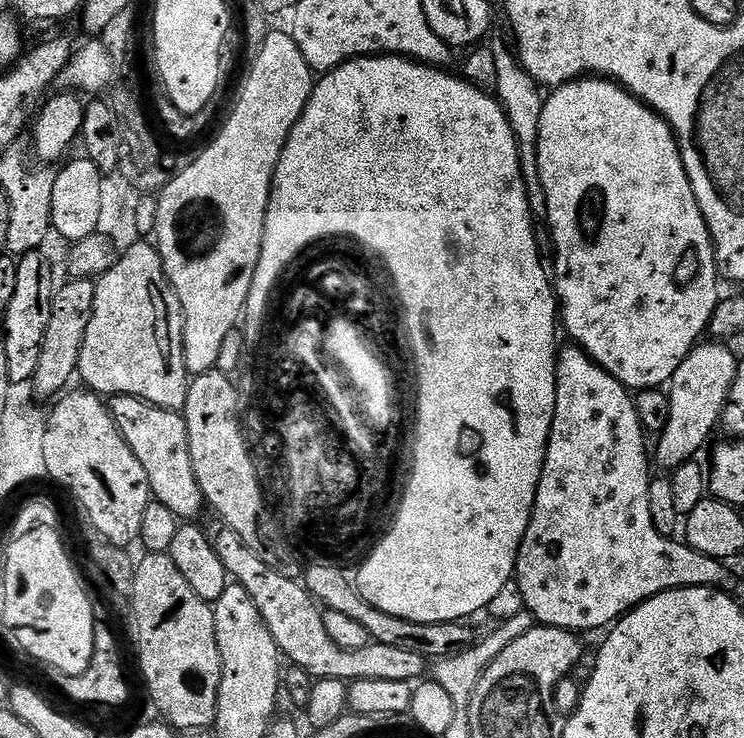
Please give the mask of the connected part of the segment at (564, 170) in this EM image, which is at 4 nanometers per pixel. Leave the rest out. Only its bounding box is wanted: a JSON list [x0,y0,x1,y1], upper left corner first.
[537,78,722,390]

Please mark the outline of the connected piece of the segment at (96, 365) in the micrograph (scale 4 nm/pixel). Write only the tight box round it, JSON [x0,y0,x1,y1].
[78,242,190,410]

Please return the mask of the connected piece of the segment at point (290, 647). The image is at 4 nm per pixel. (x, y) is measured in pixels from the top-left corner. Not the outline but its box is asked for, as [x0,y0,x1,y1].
[212,528,425,684]

